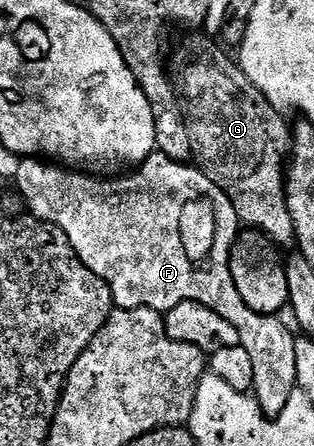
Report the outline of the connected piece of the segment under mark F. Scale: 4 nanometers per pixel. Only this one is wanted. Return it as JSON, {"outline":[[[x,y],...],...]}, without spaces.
{"outline":[[[159,151],[151,153],[139,167],[115,179],[101,179],[86,173],[69,171],[43,159],[24,159],[16,169],[16,185],[27,212],[37,221],[57,225],[74,247],[78,259],[94,275],[106,282],[112,292],[112,304],[118,309],[156,309],[161,315],[184,301],[193,301],[214,310],[238,331],[240,344],[250,351],[254,363],[252,388],[265,417],[277,417],[297,389],[296,343],[279,316],[256,314],[239,295],[230,263],[232,246],[242,229],[240,217],[230,199],[199,168],[170,159]]]}

